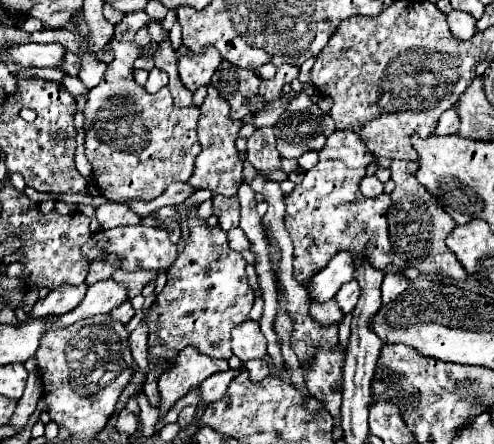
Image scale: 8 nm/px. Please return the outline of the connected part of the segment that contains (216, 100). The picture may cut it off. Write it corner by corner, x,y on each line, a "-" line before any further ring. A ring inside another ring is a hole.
208,86
208,96
204,104
200,106
200,122
198,122
198,140
200,140
200,154
194,162
194,172
188,180
192,188
204,188
212,194
222,196
234,196
238,186
244,182
242,178
242,160
238,158
238,152
234,148
234,142
238,138
238,130
242,126
242,120
230,118
230,106
228,102
216,92
214,86

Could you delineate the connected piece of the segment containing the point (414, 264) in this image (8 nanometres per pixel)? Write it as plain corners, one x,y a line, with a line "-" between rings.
394,158
390,164
392,180
396,182
392,196
392,206
388,210
388,226
390,226
390,242
394,254
402,258
410,268
416,268
422,274
444,276
448,280
466,280
468,274
456,260
456,256
446,246
446,236
452,232
456,222
438,206
436,198
428,194
414,178
416,162

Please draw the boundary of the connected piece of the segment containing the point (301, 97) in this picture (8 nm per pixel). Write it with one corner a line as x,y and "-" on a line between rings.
300,90
300,94
296,94
292,98
292,102
288,104
288,108
284,110
284,114
278,118
278,122
272,126
274,128
274,134
276,134
276,148
280,150
282,158
300,158
304,152
310,152
310,150
322,150
322,146
326,144
326,138
336,130
334,128
334,120
328,112
322,112
314,102
312,98
306,94
306,90

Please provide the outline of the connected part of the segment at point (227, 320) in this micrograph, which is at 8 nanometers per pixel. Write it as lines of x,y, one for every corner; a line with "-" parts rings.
196,208
188,212
188,226
190,226
190,240
184,252
168,268
166,286
142,316
142,324
148,328
148,362
152,366
162,364
164,372
168,372
174,366
178,352
184,350
186,346
192,346
200,354
206,354
210,358
228,360
232,356
230,332
248,320
248,314
254,306
254,290
248,286
246,278
246,260
242,258
242,254
234,252
228,246
226,232
220,226
208,228
206,220
196,218

